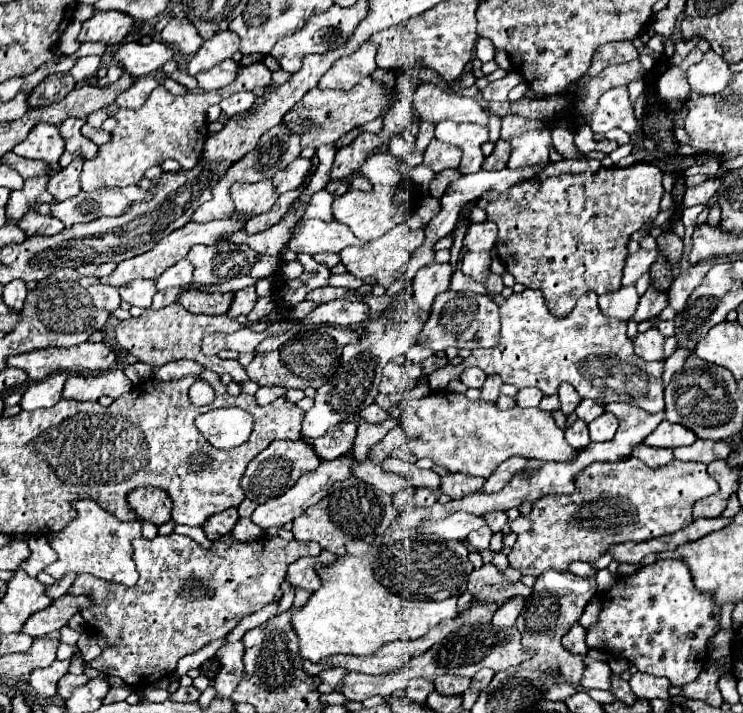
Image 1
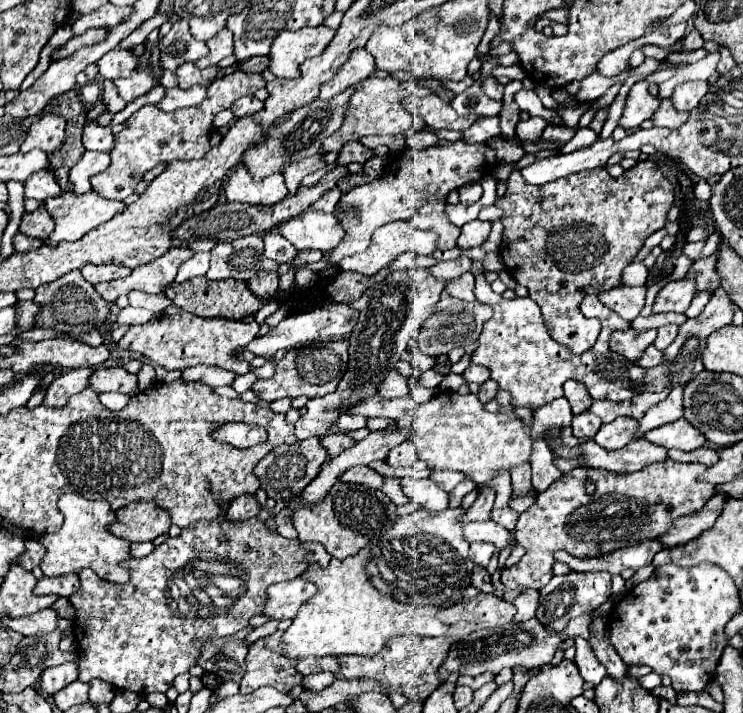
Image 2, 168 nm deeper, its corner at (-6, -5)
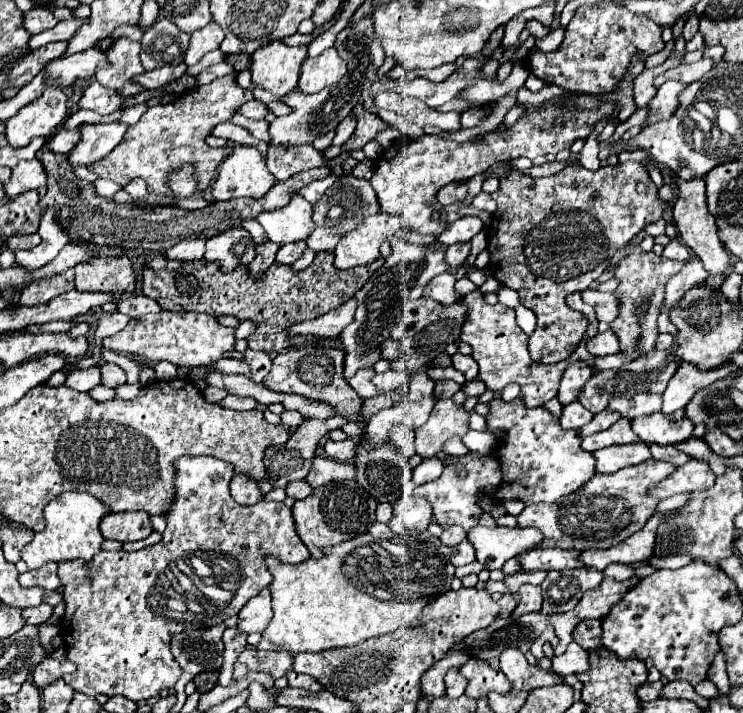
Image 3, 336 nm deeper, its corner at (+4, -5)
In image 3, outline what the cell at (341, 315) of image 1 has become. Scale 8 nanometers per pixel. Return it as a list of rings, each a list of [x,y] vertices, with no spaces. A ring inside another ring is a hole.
[[[348,300],[340,308],[330,310],[320,318],[292,324],[290,328],[286,328],[286,332],[288,336],[318,336],[318,338],[332,340],[332,338],[338,338],[342,328],[346,328],[352,322],[354,310],[356,310],[356,300]]]

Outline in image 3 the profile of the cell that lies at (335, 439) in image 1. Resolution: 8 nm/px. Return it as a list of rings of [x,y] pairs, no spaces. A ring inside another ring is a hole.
[[[352,438],[344,440],[344,442],[334,442],[334,440],[328,440],[324,444],[324,452],[328,458],[332,460],[338,460],[338,462],[344,462],[348,458],[354,458],[354,450],[356,450],[356,442]]]

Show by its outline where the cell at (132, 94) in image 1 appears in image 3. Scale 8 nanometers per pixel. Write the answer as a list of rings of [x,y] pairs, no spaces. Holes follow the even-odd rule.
[[[128,38],[114,40],[112,48],[106,52],[106,64],[98,66],[98,72],[94,74],[96,80],[112,90],[124,88],[126,82],[132,82],[134,76],[144,72],[144,66],[138,58],[140,44],[132,42]]]

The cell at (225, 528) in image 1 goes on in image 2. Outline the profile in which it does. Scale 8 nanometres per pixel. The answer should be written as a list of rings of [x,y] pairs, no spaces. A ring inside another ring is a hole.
[[[238,496],[236,500],[232,500],[230,508],[228,508],[228,520],[248,520],[252,516],[258,516],[260,512],[260,504],[256,500],[256,496]]]

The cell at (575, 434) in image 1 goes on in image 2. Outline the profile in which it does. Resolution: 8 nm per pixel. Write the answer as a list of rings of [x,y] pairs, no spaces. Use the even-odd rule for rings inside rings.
[[[582,412],[572,418],[572,432],[576,438],[594,438],[600,428],[600,418],[592,412]]]

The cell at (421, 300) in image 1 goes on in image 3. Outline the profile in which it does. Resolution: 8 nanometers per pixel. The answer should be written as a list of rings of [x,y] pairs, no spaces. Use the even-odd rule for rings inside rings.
[[[454,244],[454,246],[448,246],[444,262],[450,268],[458,268],[458,266],[464,264],[464,260],[466,260],[468,254],[470,254],[470,244]]]

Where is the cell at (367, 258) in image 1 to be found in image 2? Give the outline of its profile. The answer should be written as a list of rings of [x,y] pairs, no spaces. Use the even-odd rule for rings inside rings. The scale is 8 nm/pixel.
[[[396,220],[396,222],[388,222],[384,226],[380,226],[374,236],[372,236],[372,244],[368,246],[368,250],[364,250],[362,254],[354,254],[348,258],[342,258],[338,268],[340,270],[354,270],[360,272],[364,276],[372,276],[378,270],[382,270],[384,266],[388,266],[390,262],[394,262],[402,252],[416,252],[416,254],[430,254],[432,250],[436,250],[436,234],[434,232],[426,232],[420,228],[410,226],[410,222],[406,220]]]

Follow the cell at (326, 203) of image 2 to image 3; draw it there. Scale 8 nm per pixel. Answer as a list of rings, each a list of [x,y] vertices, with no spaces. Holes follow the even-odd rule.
[[[330,174],[328,178],[324,178],[324,180],[314,180],[314,182],[310,182],[308,186],[304,186],[302,190],[300,190],[300,196],[304,196],[308,202],[312,202],[312,204],[316,204],[322,196],[324,196],[324,192],[336,182],[336,174]]]

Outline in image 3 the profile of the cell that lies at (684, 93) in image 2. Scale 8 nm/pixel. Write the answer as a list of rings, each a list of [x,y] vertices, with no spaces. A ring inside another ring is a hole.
[[[668,80],[658,88],[658,94],[654,96],[654,100],[650,100],[650,122],[658,122],[658,120],[668,120],[670,116],[674,116],[674,112],[680,106],[678,96],[682,94],[682,90],[686,88],[684,82],[680,80]]]

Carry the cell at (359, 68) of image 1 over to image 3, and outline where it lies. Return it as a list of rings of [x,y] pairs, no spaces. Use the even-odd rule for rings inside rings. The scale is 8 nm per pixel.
[[[328,48],[318,58],[304,60],[298,88],[304,94],[314,94],[326,86],[336,84],[344,74],[346,74],[346,62],[338,56],[334,48]]]

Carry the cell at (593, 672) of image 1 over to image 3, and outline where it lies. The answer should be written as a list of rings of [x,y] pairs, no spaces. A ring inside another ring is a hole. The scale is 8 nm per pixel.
[[[570,642],[564,654],[552,658],[552,670],[558,672],[560,676],[584,674],[584,672],[590,670],[588,652],[586,652],[582,646],[578,646],[576,642]]]

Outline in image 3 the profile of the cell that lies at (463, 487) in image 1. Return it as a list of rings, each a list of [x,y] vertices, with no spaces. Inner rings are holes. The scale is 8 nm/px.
[[[434,458],[434,460],[422,460],[422,464],[414,468],[414,478],[412,478],[412,482],[414,482],[416,486],[434,482],[434,480],[440,478],[442,470],[444,470],[444,466],[442,466],[442,462],[440,462],[438,458]]]

